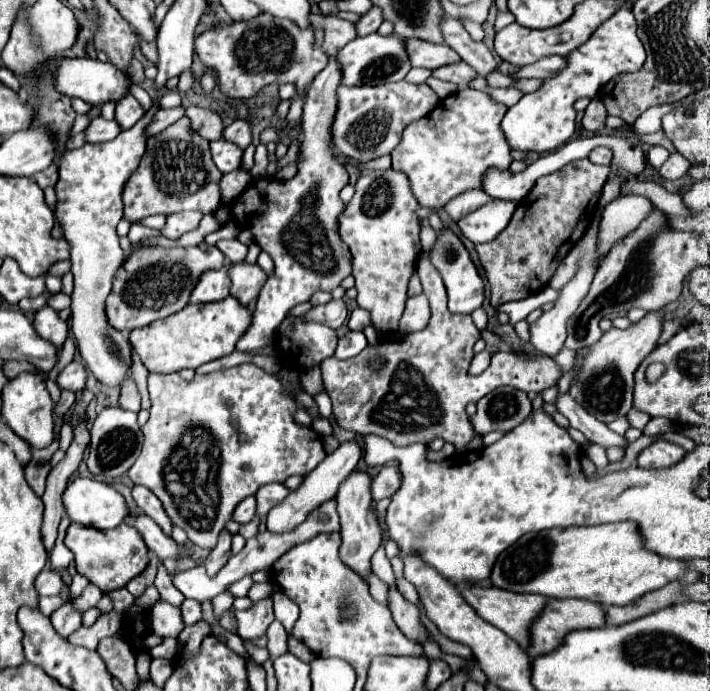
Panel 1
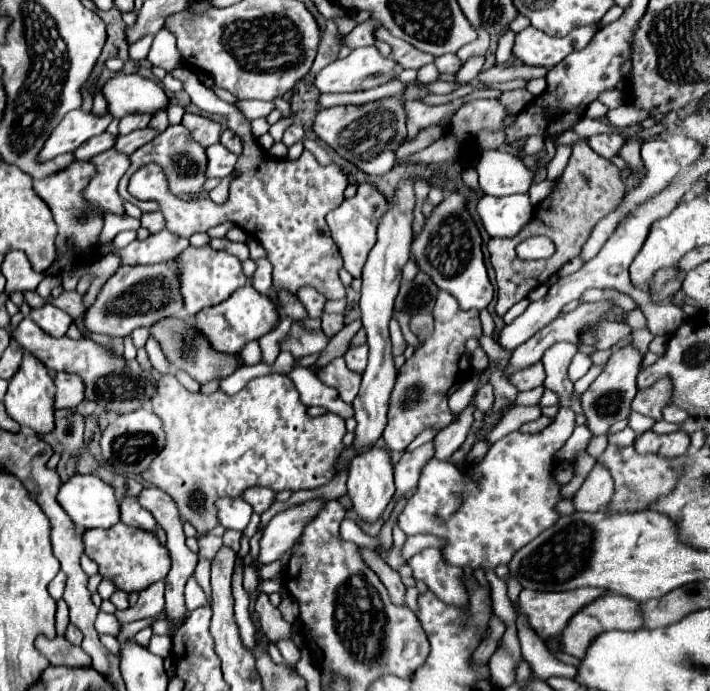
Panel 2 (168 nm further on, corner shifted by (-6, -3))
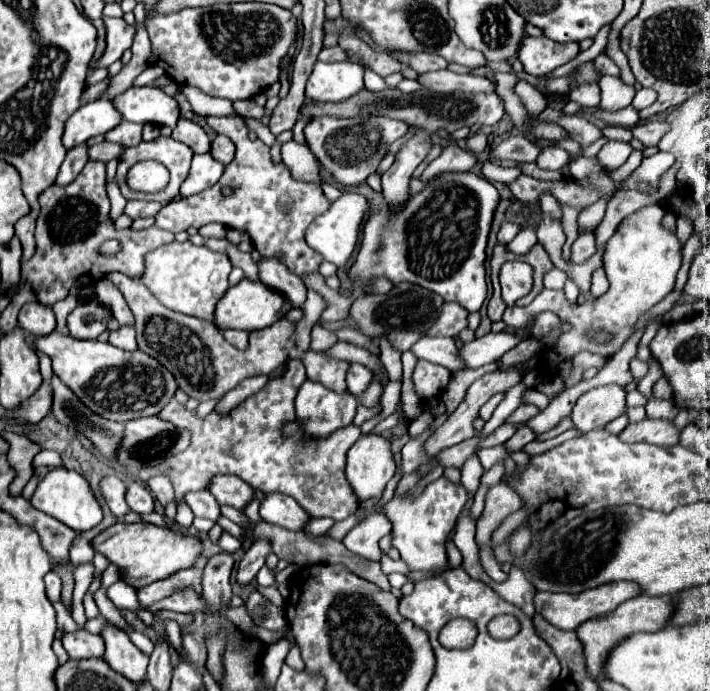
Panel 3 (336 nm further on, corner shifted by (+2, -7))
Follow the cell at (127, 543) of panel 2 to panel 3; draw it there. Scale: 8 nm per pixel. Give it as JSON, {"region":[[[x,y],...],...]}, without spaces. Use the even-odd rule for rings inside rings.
{"region":[[[116,522],[92,540],[92,548],[102,552],[112,564],[116,564],[122,572],[122,578],[134,588],[148,586],[182,568],[190,568],[202,554],[202,542],[196,536],[182,534],[170,526],[156,526],[146,522]]]}

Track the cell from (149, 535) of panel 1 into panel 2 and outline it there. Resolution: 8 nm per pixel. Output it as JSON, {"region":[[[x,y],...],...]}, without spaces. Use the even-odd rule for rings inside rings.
{"region":[[[124,498],[120,502],[120,512],[122,512],[122,522],[128,524],[128,526],[134,526],[134,528],[142,528],[142,530],[148,530],[148,532],[156,532],[156,520],[152,518],[152,514],[142,508],[138,504],[136,498]]]}

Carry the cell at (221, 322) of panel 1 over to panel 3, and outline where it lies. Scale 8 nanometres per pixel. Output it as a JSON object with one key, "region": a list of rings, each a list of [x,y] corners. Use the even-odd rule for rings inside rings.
{"region":[[[244,278],[222,296],[222,300],[218,302],[214,320],[222,330],[236,328],[236,330],[254,332],[254,330],[262,330],[262,328],[278,322],[280,318],[284,318],[288,308],[292,308],[292,304],[288,304],[288,300],[284,300],[284,296],[280,296],[280,292],[272,292],[272,288],[268,288],[260,280]]]}

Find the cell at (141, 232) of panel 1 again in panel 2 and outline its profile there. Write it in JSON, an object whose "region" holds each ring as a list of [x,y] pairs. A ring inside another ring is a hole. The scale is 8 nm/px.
{"region":[[[150,212],[150,214],[142,214],[140,222],[142,222],[142,226],[144,226],[146,230],[150,230],[152,234],[156,234],[156,232],[160,232],[160,230],[164,230],[164,228],[166,228],[162,212]]]}

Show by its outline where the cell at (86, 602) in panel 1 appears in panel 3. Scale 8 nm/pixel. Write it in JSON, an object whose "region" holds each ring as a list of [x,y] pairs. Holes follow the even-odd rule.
{"region":[[[110,564],[110,566],[104,570],[104,574],[102,574],[102,586],[108,588],[108,586],[112,586],[112,584],[118,582],[118,580],[120,580],[120,568],[114,566],[114,564]]]}

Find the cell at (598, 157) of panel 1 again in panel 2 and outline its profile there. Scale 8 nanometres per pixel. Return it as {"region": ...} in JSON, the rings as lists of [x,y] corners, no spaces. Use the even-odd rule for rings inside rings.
{"region":[[[598,134],[598,136],[592,136],[590,140],[588,140],[588,144],[590,144],[590,148],[596,152],[596,154],[600,154],[602,158],[614,158],[614,156],[618,156],[618,152],[620,152],[620,148],[624,146],[624,136],[620,136],[620,134],[612,134],[612,136],[608,136],[608,134]]]}

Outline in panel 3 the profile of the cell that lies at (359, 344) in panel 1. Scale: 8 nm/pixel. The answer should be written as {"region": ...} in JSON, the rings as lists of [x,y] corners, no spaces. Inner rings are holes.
{"region":[[[350,364],[350,370],[346,374],[346,386],[348,392],[354,396],[360,396],[360,392],[364,392],[364,388],[372,382],[372,372],[362,366],[362,364]]]}

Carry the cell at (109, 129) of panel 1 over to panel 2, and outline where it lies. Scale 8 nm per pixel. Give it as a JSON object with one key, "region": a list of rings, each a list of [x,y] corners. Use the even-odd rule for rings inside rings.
{"region":[[[102,132],[102,134],[98,134],[98,136],[86,140],[86,142],[74,152],[74,158],[86,162],[88,158],[92,158],[92,156],[104,152],[104,150],[110,150],[110,148],[114,146],[114,142],[116,142],[116,136],[112,136],[110,132]]]}

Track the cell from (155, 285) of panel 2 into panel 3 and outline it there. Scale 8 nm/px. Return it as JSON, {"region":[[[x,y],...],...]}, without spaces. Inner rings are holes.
{"region":[[[80,302],[68,316],[68,332],[80,340],[98,338],[106,330],[106,318],[106,308],[94,302]]]}

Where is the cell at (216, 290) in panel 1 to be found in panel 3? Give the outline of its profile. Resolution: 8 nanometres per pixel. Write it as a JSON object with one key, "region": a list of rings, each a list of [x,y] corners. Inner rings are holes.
{"region":[[[170,242],[148,252],[142,282],[166,308],[194,318],[212,318],[218,300],[228,290],[230,270],[232,264],[222,252],[194,246],[190,242]]]}

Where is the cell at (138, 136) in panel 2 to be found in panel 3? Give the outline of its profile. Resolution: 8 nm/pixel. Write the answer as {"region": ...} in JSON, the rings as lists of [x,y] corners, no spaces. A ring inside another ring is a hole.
{"region":[[[102,142],[102,144],[96,144],[96,146],[88,148],[88,158],[90,160],[100,160],[100,162],[120,158],[120,154],[122,154],[122,146],[112,144],[112,142]]]}

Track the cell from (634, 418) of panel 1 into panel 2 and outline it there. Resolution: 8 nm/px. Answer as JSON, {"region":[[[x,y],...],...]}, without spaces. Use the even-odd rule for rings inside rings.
{"region":[[[664,376],[654,386],[650,386],[648,390],[638,390],[638,394],[632,402],[632,410],[638,414],[646,414],[648,418],[654,418],[656,422],[660,422],[662,420],[662,408],[666,406],[670,392],[672,392],[672,382]]]}

